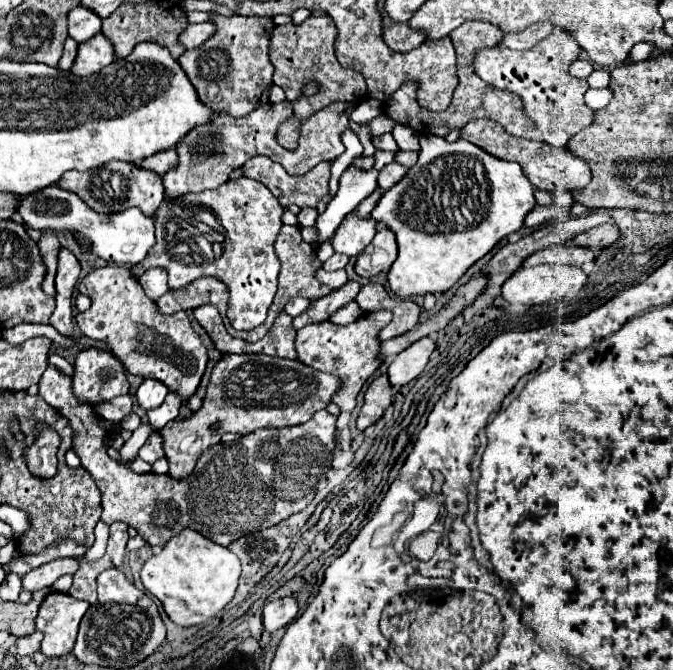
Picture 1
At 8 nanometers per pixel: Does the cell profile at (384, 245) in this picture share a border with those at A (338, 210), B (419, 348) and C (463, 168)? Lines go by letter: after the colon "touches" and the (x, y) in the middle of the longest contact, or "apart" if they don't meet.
A: apart
B: apart
C: touches (395, 241)

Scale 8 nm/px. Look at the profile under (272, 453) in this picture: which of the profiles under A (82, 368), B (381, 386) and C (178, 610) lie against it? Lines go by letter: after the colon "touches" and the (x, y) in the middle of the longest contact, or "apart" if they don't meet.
A: touches (75, 395)
B: apart
C: touches (198, 532)

